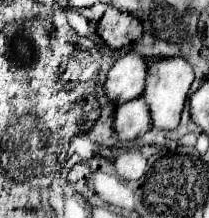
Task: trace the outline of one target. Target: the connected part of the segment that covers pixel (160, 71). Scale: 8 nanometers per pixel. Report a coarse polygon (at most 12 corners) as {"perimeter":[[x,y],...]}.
{"perimeter":[[151,62],[143,98],[155,128],[179,126],[193,66]]}

